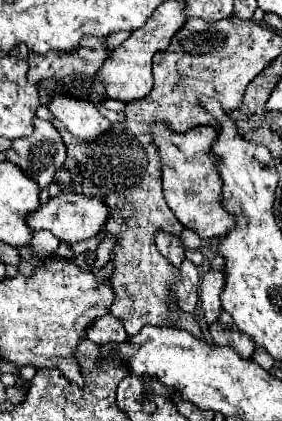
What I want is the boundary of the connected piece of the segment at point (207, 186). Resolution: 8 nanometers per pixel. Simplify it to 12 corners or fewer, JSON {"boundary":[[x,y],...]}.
{"boundary":[[152,128],[168,208],[200,238],[222,238],[218,130]]}

